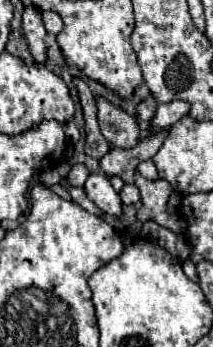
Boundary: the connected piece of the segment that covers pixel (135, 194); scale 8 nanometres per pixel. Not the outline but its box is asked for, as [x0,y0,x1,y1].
[121,184,139,206]

